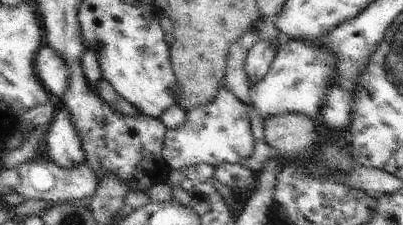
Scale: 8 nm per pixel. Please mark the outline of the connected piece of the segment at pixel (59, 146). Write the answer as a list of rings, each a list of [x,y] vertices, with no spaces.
[[[58,106],[52,123],[47,128],[47,154],[59,168],[73,170],[85,161],[81,139],[71,122],[71,114]]]

